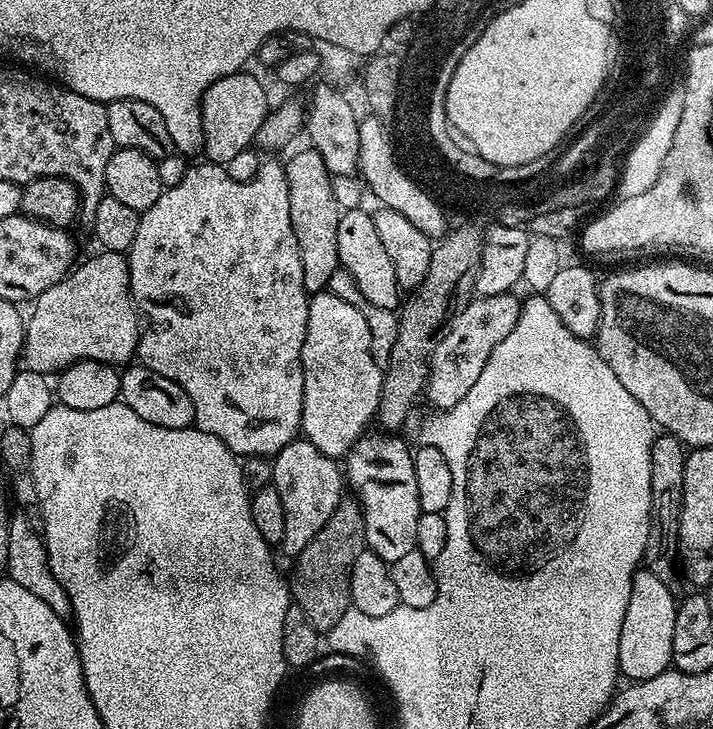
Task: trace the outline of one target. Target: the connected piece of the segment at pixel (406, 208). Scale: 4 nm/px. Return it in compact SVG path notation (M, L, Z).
M371 114L365 115L363 119L360 121L360 167L358 169L359 175L362 177L364 175L363 183L366 185L368 183L368 188L370 191L373 192L374 195L377 196L378 199L380 199L379 203L383 205L383 207L389 208L390 210L398 210L398 214L405 215L406 218L410 218L410 222L414 222L414 226L418 226L418 230L422 230L422 234L426 234L429 236L429 238L439 238L444 235L446 229L449 227L448 220L446 217L444 217L444 212L442 209L440 209L440 204L438 201L435 200L434 197L431 196L430 193L427 192L424 188L419 188L418 185L415 184L414 181L411 180L410 177L407 176L406 173L404 173L404 168L402 165L399 164L398 161L396 161L396 152L394 149L392 149L392 144L390 141L388 141L388 131L389 129L384 125L384 123L381 122L381 120L378 119L378 117L373 116Z

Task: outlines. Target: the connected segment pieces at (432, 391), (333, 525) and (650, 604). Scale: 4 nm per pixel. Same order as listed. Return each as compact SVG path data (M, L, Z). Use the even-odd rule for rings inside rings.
M516 294L481 296L472 299L464 307L462 314L454 318L454 326L446 334L446 338L438 342L428 366L426 400L433 404L433 409L452 408L462 402L466 394L470 394L470 386L478 382L478 374L482 374L482 366L486 366L494 346L498 346L498 342L502 342L502 338L506 338L506 334L514 330L521 307L521 297L516 297Z
M341 498L338 506L334 506L334 514L330 514L326 526L322 526L322 530L314 534L310 546L306 546L306 550L302 550L300 555L295 557L293 564L296 565L292 568L292 576L290 575L290 591L295 607L300 608L302 614L306 614L306 618L310 618L310 626L314 626L317 632L328 633L334 622L338 622L338 618L342 618L342 614L346 614L346 610L352 607L350 570L354 570L354 558L358 558L358 554L364 551L366 551L364 508L355 498Z
M638 570L632 575L630 602L626 606L626 618L622 618L622 638L618 638L621 677L629 676L629 681L639 682L669 671L677 603L677 597L666 586L666 582L654 578L652 572Z

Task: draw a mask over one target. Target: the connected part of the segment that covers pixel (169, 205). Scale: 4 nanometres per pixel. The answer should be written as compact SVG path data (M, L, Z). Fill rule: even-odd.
M211 162L203 163L193 163L189 166L186 174L182 174L182 182L178 182L178 186L164 189L158 202L154 202L154 206L140 213L138 234L134 234L134 246L130 246L126 254L132 299L146 321L140 333L138 360L143 367L154 370L154 374L162 374L162 378L170 378L178 386L182 386L182 390L186 390L194 406L195 427L206 434L214 434L231 452L235 452L237 457L271 458L282 450L282 446L301 435L300 423L304 405L304 367L300 361L300 351L306 338L310 294L304 288L298 238L294 238L294 226L290 222L288 179L284 173L284 164L280 162L261 163L258 174L250 178L250 182L234 182L227 167Z

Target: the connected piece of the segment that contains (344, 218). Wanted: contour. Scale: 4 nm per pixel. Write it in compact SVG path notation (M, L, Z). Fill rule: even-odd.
M357 206L341 211L340 221L338 222L338 258L340 259L340 267L350 270L350 275L354 277L354 282L358 282L358 290L362 290L362 295L366 297L366 302L374 302L374 306L382 306L383 308L399 309L402 304L402 289L398 286L398 278L394 275L394 266L390 262L390 258L386 255L386 249L382 246L382 241L378 239L378 230L372 221L372 212L366 210L363 212L363 207Z

